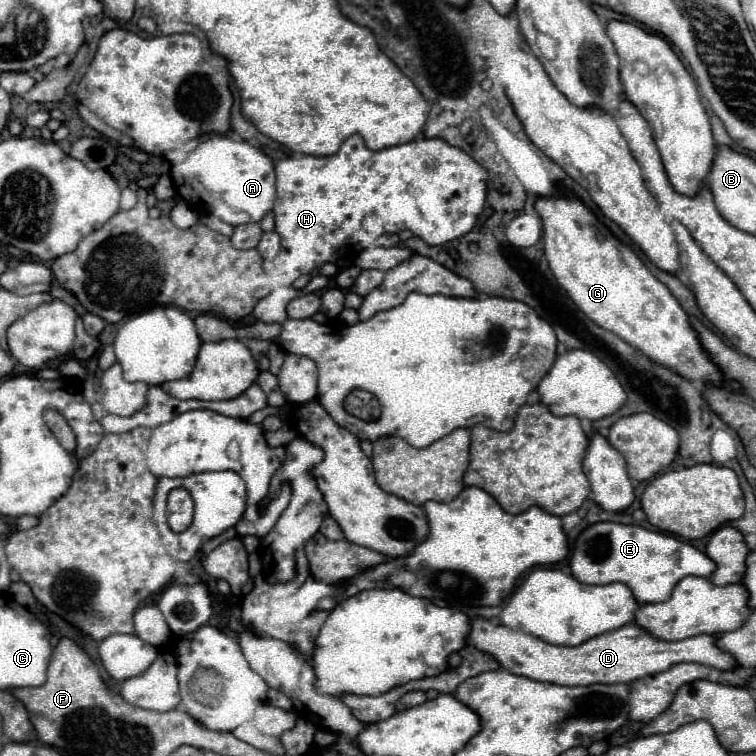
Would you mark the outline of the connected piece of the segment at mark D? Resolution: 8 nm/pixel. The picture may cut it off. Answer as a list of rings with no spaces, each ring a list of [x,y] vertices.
[[[475,618],[473,630],[469,634],[469,644],[477,650],[493,654],[497,662],[519,676],[527,676],[539,682],[553,682],[561,686],[591,686],[591,684],[617,684],[625,682],[631,684],[639,678],[669,670],[673,664],[681,662],[697,662],[703,666],[711,666],[717,670],[735,670],[739,664],[729,654],[717,646],[717,638],[711,634],[699,634],[677,642],[667,642],[651,636],[645,628],[637,626],[635,622],[625,624],[613,632],[599,634],[581,646],[553,646],[535,638],[531,634],[509,630],[505,626],[497,626],[489,620]]]

